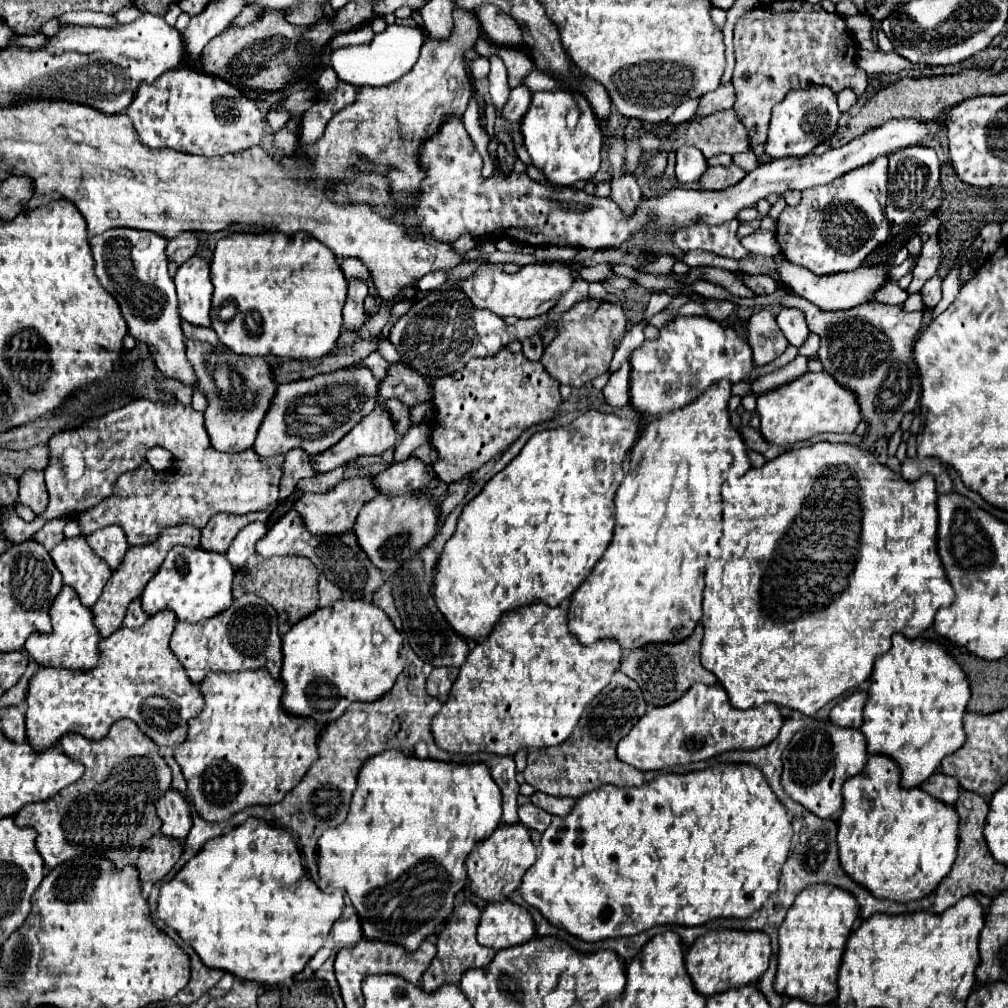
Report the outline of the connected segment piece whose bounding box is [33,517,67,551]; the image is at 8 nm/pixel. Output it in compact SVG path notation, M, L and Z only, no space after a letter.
M65 517L47 521L47 523L43 525L43 529L33 535L33 539L35 539L37 543L41 543L47 551L51 551L57 543L61 543L61 539L65 539L65 537L63 537L63 527L65 527L65 523L67 523Z

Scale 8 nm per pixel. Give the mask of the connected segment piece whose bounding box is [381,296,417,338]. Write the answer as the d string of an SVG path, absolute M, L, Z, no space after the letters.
M416 296L409 300L404 300L404 301L398 302L393 306L393 309L391 310L391 318L381 331L382 336L384 336L386 338L389 336L389 332L390 332L390 329L392 328L392 326L398 321L398 319L402 315L404 315L405 313L407 313L409 311L410 307L413 305L415 299L417 299Z

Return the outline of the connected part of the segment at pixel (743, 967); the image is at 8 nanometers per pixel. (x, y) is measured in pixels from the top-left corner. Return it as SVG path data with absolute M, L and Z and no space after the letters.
M709 931L705 937L699 937L685 955L685 967L689 977L703 997L717 995L721 991L745 987L757 983L759 977L767 971L771 957L771 943L765 933L759 931Z

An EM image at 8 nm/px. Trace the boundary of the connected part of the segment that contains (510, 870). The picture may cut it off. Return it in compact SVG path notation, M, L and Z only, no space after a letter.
M501 823L489 839L479 843L473 851L473 855L467 857L467 875L469 875L469 889L481 897L487 903L499 903L509 899L509 895L521 885L523 875L527 869L535 863L537 849L531 843L529 829L525 829L521 823L517 825L505 825Z

